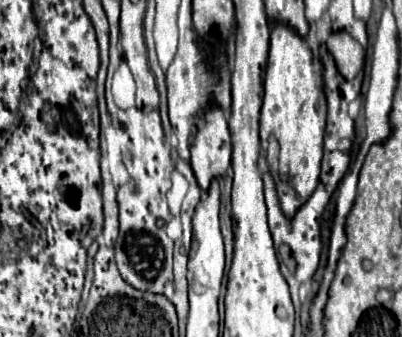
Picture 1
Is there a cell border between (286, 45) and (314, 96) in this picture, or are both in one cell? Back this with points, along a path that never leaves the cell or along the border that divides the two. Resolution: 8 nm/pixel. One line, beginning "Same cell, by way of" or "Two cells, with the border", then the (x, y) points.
Same cell, by way of (294, 74)

